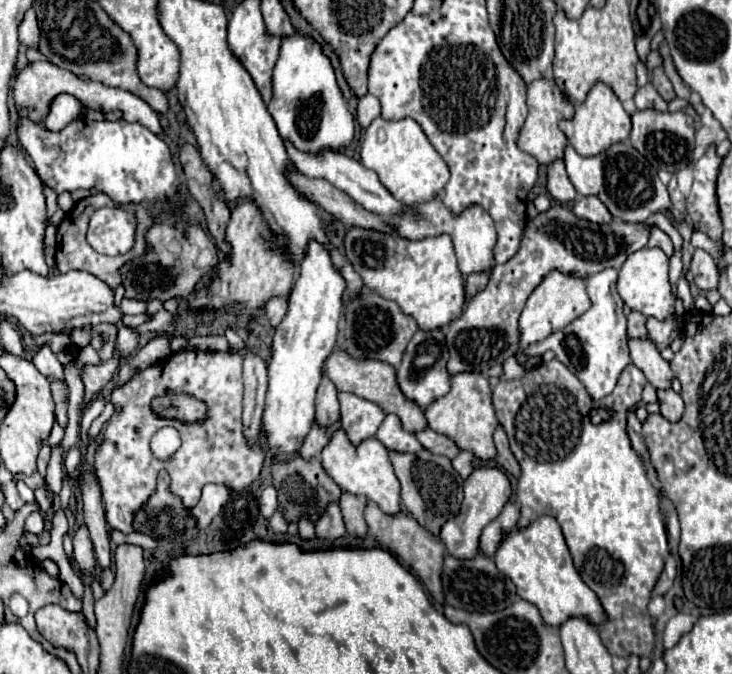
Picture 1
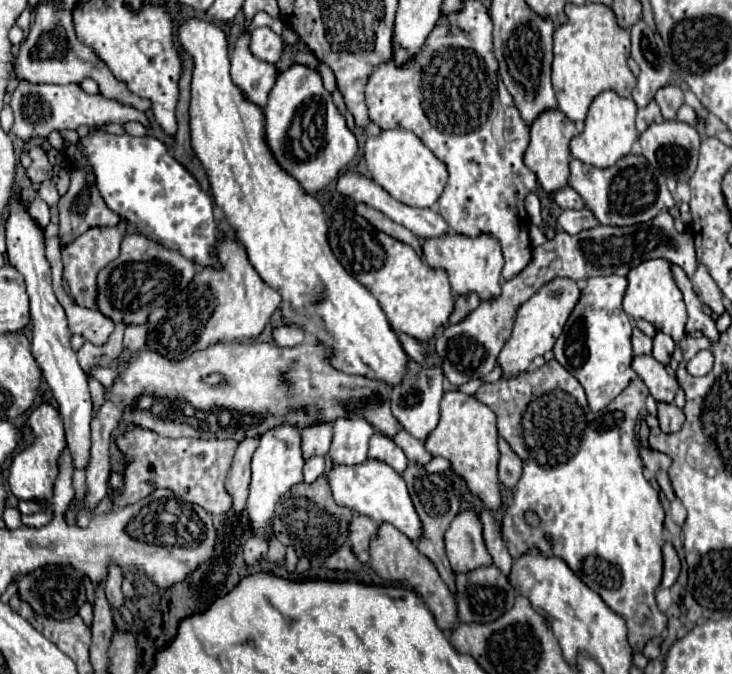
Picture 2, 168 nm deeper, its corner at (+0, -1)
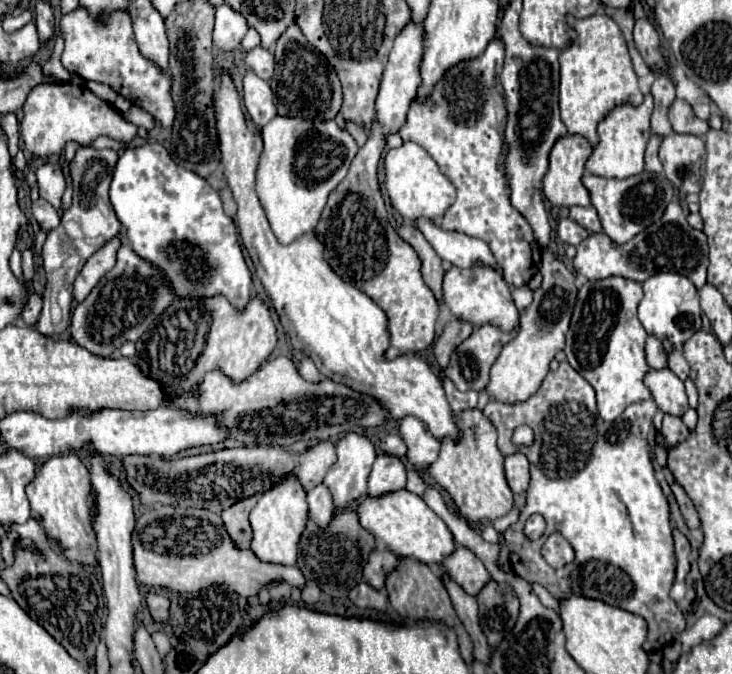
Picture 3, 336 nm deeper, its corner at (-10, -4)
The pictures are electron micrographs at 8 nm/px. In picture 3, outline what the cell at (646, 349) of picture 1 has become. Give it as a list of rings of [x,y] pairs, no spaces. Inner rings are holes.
[[[669,368],[661,370],[649,370],[645,378],[645,386],[651,390],[653,400],[657,406],[673,416],[683,416],[687,410],[687,394],[685,386],[675,374],[671,374]]]

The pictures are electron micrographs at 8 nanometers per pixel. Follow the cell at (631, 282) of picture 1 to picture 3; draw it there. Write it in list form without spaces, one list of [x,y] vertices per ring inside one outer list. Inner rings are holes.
[[[659,272],[643,282],[645,296],[639,302],[639,320],[647,334],[657,336],[659,340],[667,338],[675,348],[681,348],[699,328],[701,328],[701,306],[699,292],[695,284],[681,274],[675,272]]]

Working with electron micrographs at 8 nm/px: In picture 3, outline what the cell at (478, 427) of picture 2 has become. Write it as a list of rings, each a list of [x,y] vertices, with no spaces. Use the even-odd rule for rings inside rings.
[[[471,408],[455,414],[455,424],[463,438],[459,438],[459,442],[445,438],[439,458],[429,466],[429,472],[451,494],[459,512],[477,528],[483,522],[505,516],[513,508],[513,492],[505,480],[503,454],[497,448],[497,430],[491,420],[479,408]]]

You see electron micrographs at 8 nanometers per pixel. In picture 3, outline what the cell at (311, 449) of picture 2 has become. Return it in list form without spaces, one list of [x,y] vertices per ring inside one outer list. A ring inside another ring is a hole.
[[[319,442],[315,446],[305,448],[299,454],[299,466],[297,466],[297,474],[301,484],[305,486],[305,490],[311,490],[313,486],[317,486],[319,482],[323,482],[325,472],[329,470],[329,466],[335,462],[335,444],[333,442]]]

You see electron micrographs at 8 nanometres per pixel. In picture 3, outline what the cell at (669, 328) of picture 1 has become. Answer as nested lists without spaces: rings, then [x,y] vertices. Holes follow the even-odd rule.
[[[673,348],[673,350],[669,352],[667,366],[669,366],[669,370],[675,372],[677,378],[681,378],[681,380],[685,380],[685,378],[689,376],[689,364],[687,364],[687,360],[685,360],[685,356],[683,356],[683,352],[681,352],[679,348]]]

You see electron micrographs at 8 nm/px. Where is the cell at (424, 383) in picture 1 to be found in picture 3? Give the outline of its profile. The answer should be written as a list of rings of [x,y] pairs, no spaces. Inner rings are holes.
[[[403,418],[403,422],[399,422],[399,434],[409,448],[407,458],[415,468],[425,470],[437,460],[441,442],[427,430],[427,426],[423,426],[423,422],[419,422],[419,418]]]

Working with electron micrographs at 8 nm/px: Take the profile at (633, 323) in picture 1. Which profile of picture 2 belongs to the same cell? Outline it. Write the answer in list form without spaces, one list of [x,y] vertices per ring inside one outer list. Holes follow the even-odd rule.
[[[635,327],[633,329],[633,353],[635,355],[649,355],[651,347],[653,347],[653,341]]]

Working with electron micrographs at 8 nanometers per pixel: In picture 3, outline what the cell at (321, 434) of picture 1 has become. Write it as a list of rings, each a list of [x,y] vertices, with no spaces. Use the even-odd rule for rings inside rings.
[[[323,484],[311,488],[307,492],[307,502],[311,510],[311,520],[315,520],[319,526],[327,526],[327,522],[331,520],[335,512],[333,502],[331,502],[331,490],[327,490],[327,486]]]

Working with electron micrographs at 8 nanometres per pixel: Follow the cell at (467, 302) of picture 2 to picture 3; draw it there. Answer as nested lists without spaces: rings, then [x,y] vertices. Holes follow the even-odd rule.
[[[457,318],[449,320],[449,322],[443,326],[443,330],[441,330],[441,334],[439,334],[439,338],[435,340],[435,346],[433,346],[435,356],[437,356],[437,362],[439,362],[441,368],[447,366],[453,348],[455,348],[457,344],[461,344],[471,332],[473,332],[471,322],[463,322],[463,320],[457,320]]]

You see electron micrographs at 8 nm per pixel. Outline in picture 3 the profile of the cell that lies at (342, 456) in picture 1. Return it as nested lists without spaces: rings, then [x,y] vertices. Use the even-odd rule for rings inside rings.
[[[395,490],[391,494],[383,494],[379,498],[371,498],[365,494],[359,498],[357,516],[363,528],[367,528],[379,544],[389,548],[397,556],[409,556],[417,558],[423,564],[435,564],[441,562],[445,556],[449,556],[455,550],[453,536],[445,522],[425,504],[425,500],[409,490]]]

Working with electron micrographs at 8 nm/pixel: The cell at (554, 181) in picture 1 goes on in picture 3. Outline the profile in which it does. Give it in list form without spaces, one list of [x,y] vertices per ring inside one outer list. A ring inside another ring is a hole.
[[[571,206],[569,208],[569,216],[577,224],[587,228],[589,232],[599,232],[601,230],[601,222],[599,222],[599,216],[597,216],[593,206]]]

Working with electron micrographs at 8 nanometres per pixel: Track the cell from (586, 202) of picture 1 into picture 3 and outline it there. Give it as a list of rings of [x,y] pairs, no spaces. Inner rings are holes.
[[[563,218],[559,222],[559,238],[565,242],[565,244],[573,244],[577,246],[581,240],[585,240],[591,232],[589,230],[583,230],[583,226],[579,226],[575,220],[571,218]]]

